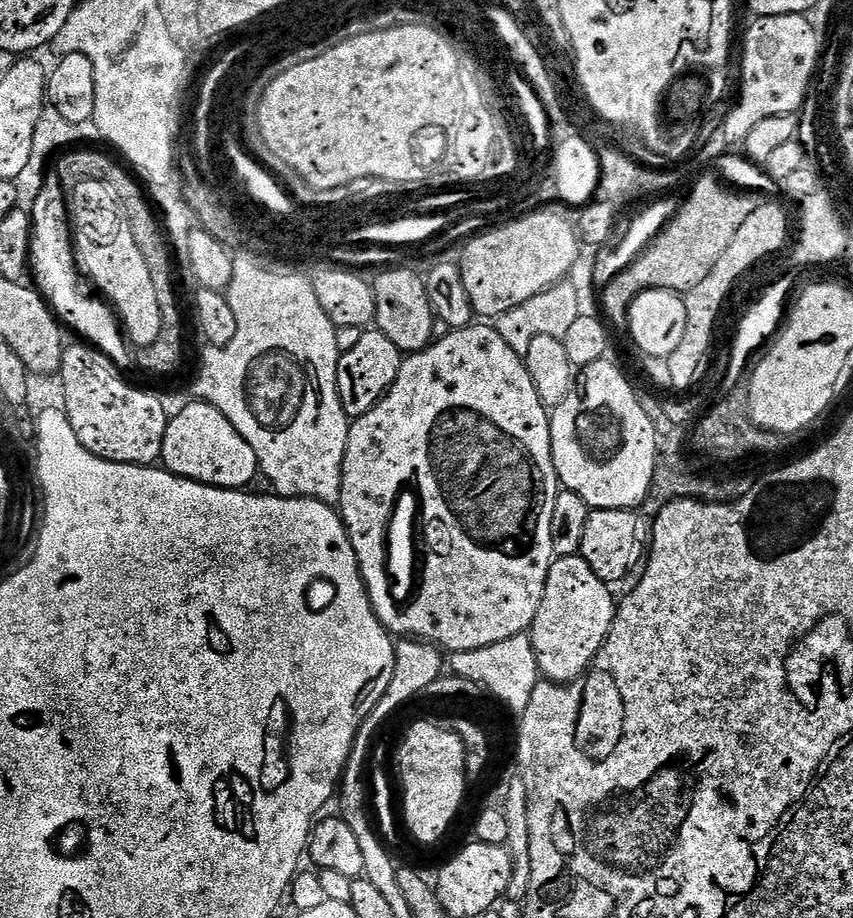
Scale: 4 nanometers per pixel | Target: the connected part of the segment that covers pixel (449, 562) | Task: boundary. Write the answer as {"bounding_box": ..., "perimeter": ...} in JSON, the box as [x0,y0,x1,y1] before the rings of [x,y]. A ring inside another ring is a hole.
{"bounding_box":[338,322,562,654],"perimeter":[[[473,322],[467,328],[445,331],[446,334],[441,340],[440,337],[433,339],[432,343],[422,351],[405,355],[401,359],[398,378],[394,378],[394,382],[386,395],[369,412],[357,416],[351,421],[348,429],[348,449],[346,450],[346,458],[342,466],[342,486],[340,487],[340,498],[338,501],[338,511],[340,517],[344,519],[344,525],[348,528],[348,537],[352,540],[352,545],[356,551],[356,557],[360,563],[360,572],[364,575],[364,584],[368,587],[368,597],[372,599],[372,606],[376,610],[376,617],[384,623],[389,633],[395,634],[400,638],[419,638],[421,641],[431,642],[448,654],[482,650],[486,646],[494,646],[498,642],[506,642],[515,636],[525,635],[531,629],[534,618],[542,606],[542,598],[546,590],[546,580],[552,569],[553,560],[557,559],[557,554],[554,550],[552,527],[554,526],[554,502],[558,502],[558,494],[562,490],[562,485],[554,466],[550,412],[545,407],[542,398],[538,394],[538,390],[535,388],[525,361],[510,347],[506,342],[506,338],[502,338],[502,334],[496,332],[495,327],[488,325],[487,328],[484,324],[487,323]]]}

